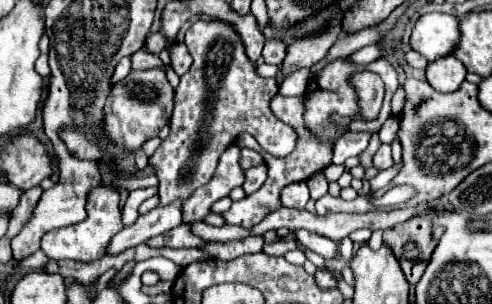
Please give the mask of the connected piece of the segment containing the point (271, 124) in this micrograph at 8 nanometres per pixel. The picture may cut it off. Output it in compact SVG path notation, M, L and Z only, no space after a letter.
M196 21L186 31L186 47L194 63L176 87L170 135L148 159L158 177L159 206L174 199L186 201L200 185L208 183L220 153L244 131L260 139L260 147L274 157L290 155L296 145L294 129L278 121L268 107L278 93L276 79L256 75L254 63L246 57L244 45L232 27L222 21Z

